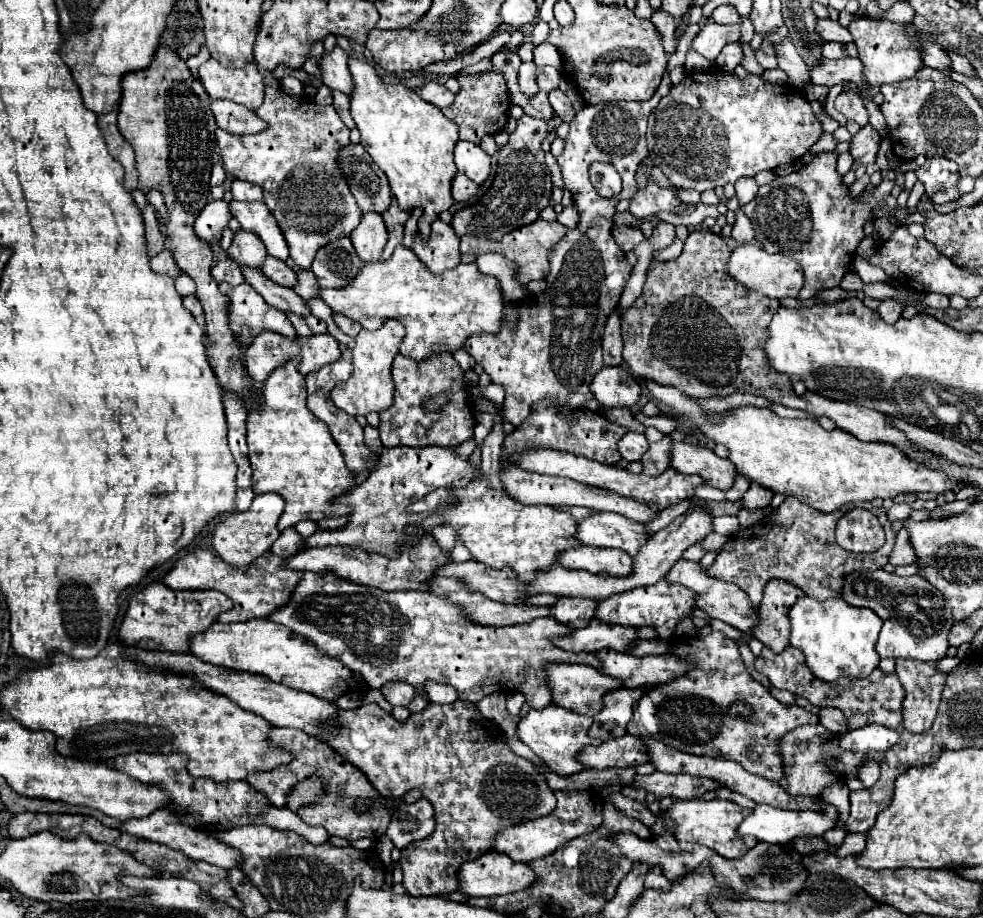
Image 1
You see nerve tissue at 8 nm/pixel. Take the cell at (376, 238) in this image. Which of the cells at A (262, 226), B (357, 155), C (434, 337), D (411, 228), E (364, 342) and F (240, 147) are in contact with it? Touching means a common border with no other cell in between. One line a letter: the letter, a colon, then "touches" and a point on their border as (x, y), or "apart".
A: apart
B: touches (372, 210)
C: touches (371, 261)
D: apart
E: apart
F: touches (357, 224)

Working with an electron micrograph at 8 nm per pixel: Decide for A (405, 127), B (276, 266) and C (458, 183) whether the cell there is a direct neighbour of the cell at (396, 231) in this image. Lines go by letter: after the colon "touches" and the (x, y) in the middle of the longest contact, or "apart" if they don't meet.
A: touches (400, 205)
B: apart
C: apart

